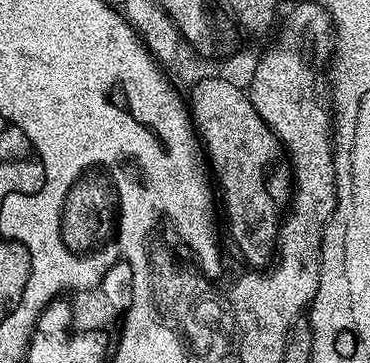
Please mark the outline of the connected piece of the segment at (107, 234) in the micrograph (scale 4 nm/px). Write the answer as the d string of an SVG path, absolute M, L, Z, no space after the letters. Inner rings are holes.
M87 161L71 181L67 181L67 189L63 189L63 201L59 201L59 213L55 213L55 229L59 229L59 245L75 257L75 261L87 261L87 257L99 257L99 253L107 253L115 241L119 241L119 233L123 233L123 193L119 193L119 181L115 181L115 169L123 169L123 165L107 165L107 161Z

